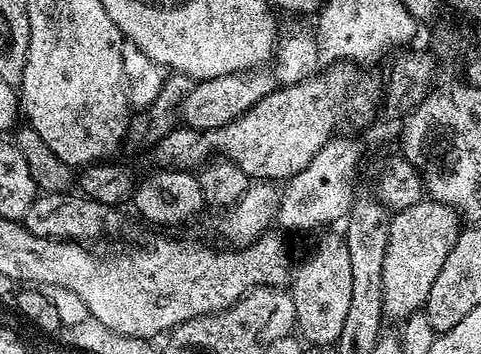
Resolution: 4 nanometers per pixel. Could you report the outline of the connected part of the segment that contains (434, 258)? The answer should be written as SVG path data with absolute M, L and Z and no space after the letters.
M429 197L416 205L408 205L408 209L393 212L388 253L384 257L382 314L387 320L403 321L425 308L428 293L432 293L432 284L436 282L440 269L444 269L444 261L448 261L448 253L452 253L452 245L456 245L459 230L458 212Z

